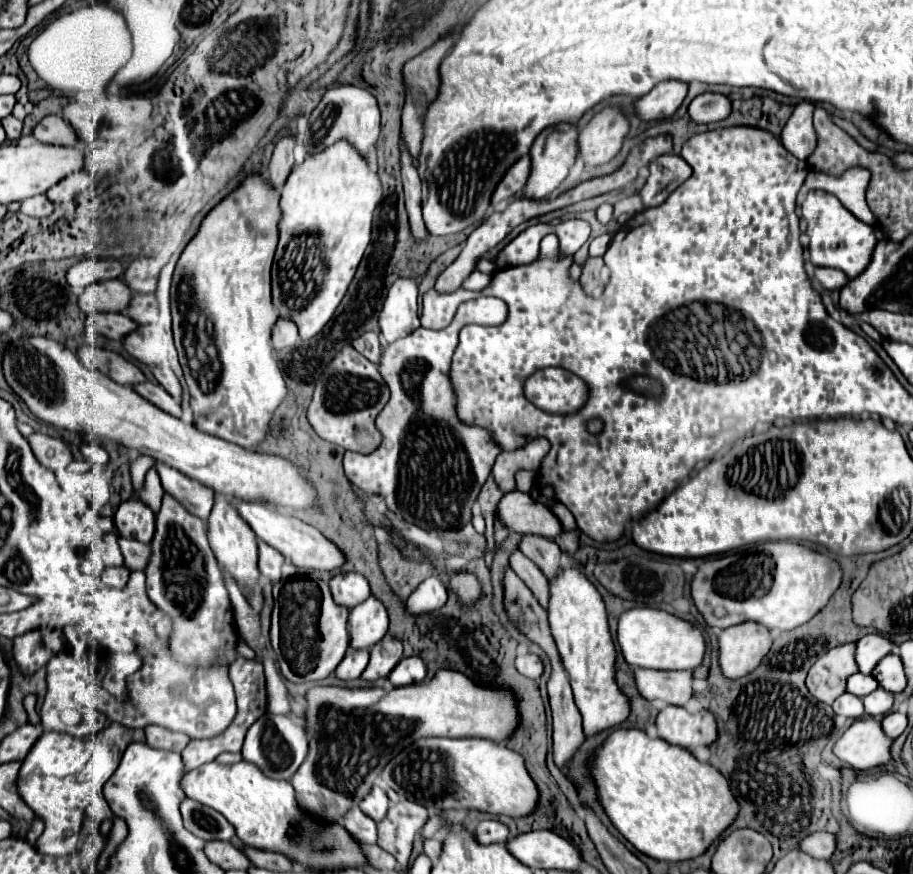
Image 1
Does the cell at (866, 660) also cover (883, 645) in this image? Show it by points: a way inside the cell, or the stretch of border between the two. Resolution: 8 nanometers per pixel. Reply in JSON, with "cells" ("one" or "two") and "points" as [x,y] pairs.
{"cells":"one","points":[[875,653]]}

